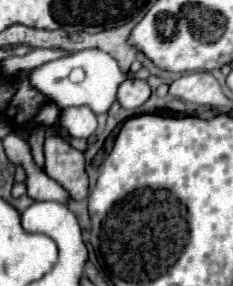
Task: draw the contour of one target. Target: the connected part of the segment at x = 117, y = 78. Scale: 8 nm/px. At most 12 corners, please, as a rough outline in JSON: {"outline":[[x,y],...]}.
{"outline":[[107,52],[33,68],[29,84],[61,110],[103,114],[127,76]]}

